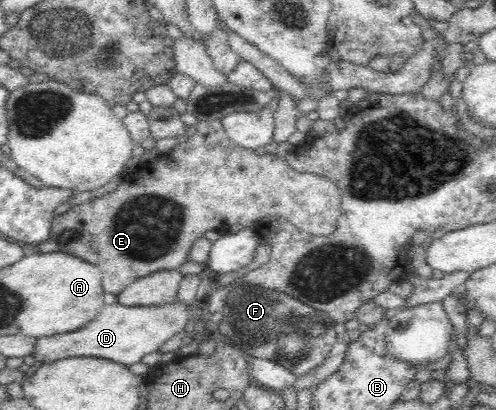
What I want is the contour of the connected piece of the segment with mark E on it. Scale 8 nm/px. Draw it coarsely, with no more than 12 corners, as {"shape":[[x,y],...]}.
{"shape":[[203,120],[56,215],[43,253],[118,295],[225,226],[331,236],[339,187]]}

